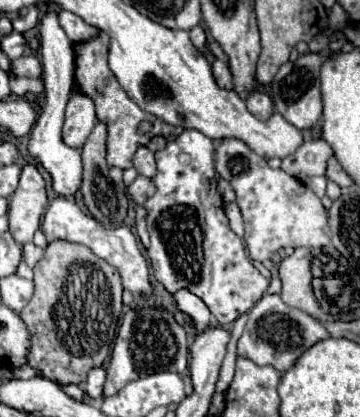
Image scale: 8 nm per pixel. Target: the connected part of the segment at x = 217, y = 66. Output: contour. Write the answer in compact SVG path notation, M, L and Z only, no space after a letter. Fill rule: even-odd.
M214 60L214 62L212 62L212 74L214 74L216 84L220 84L220 88L228 88L228 90L234 88L234 84L232 84L232 74L230 74L230 68L228 68L226 62Z

